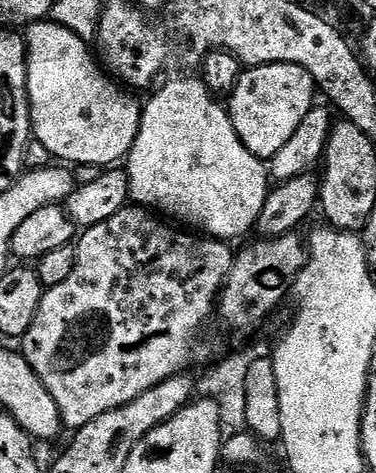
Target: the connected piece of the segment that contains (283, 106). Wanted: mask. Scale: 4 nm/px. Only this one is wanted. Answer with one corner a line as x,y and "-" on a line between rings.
265,63
263,67
243,70
242,75
238,78
238,84
228,96
230,120
244,146
257,159
268,161
273,155
280,153
280,149
284,149
284,145
292,137
292,133
296,133
300,121
304,121
304,117
308,117
310,110
315,107
314,95
316,96
314,79
300,65

